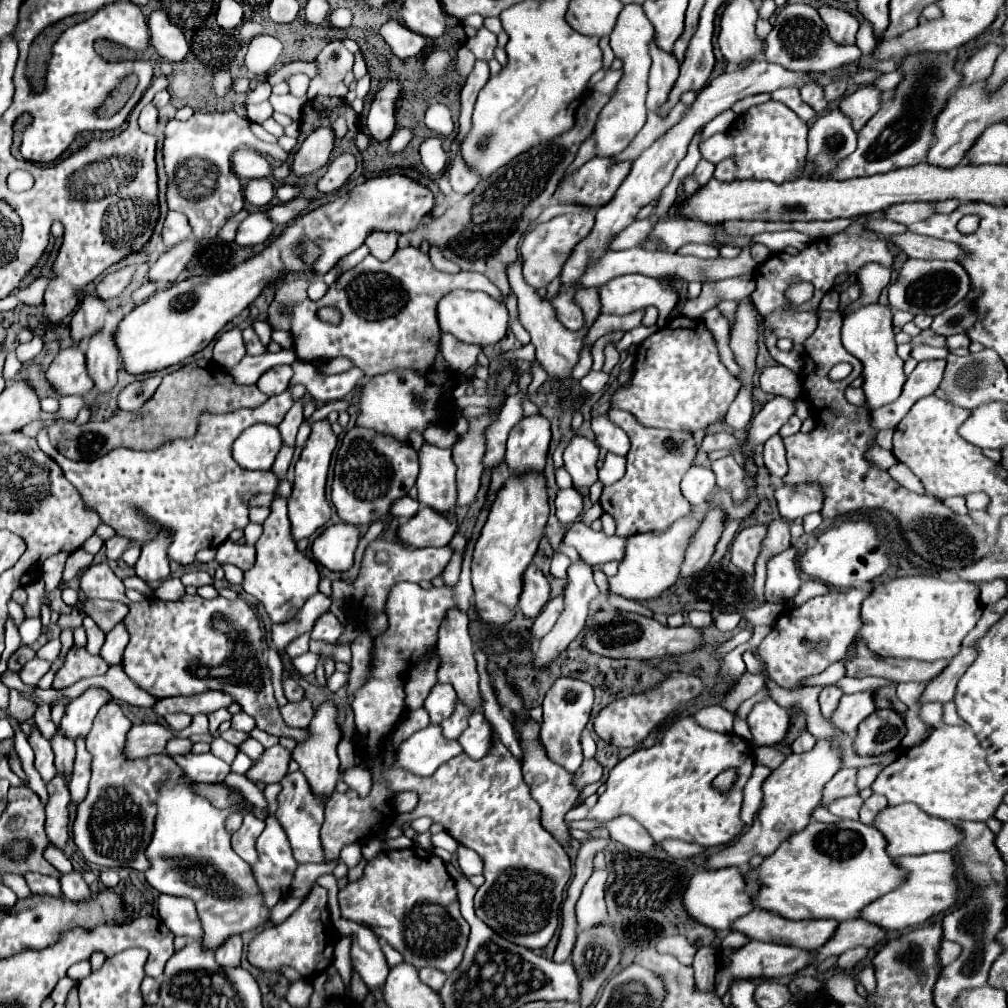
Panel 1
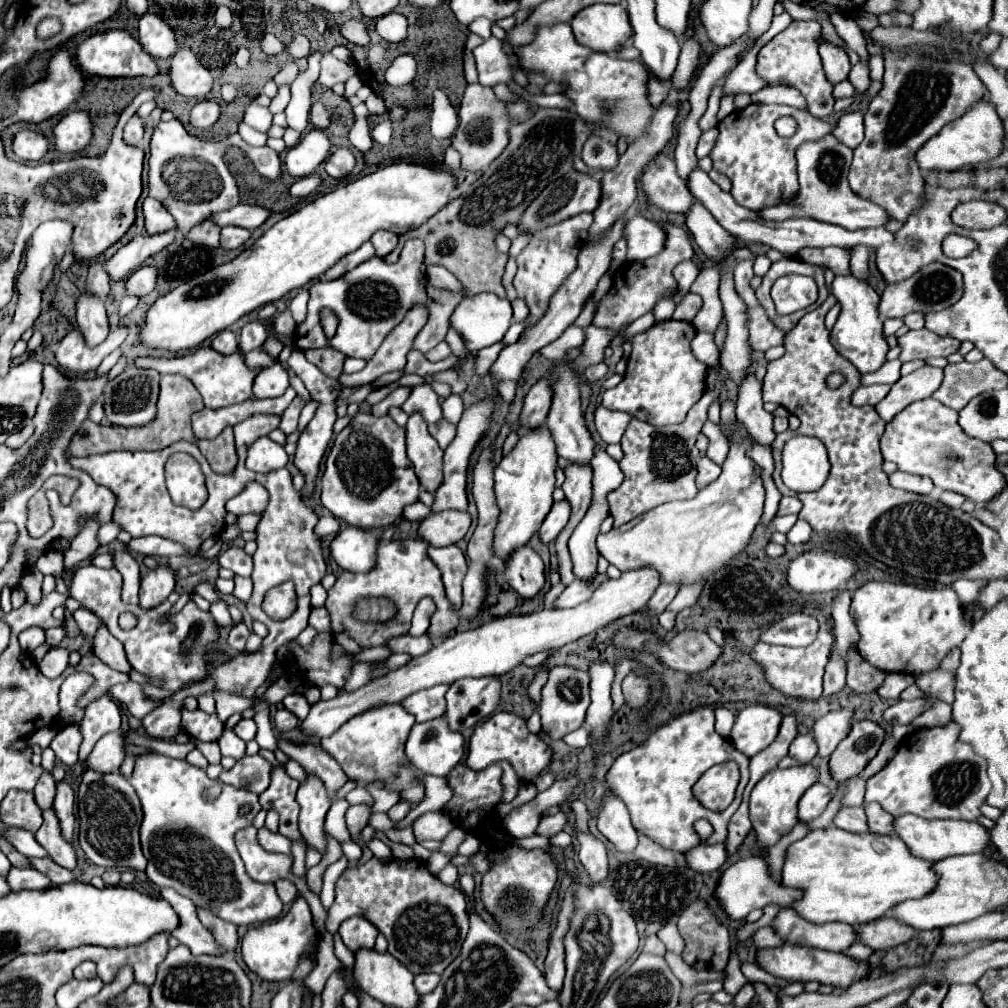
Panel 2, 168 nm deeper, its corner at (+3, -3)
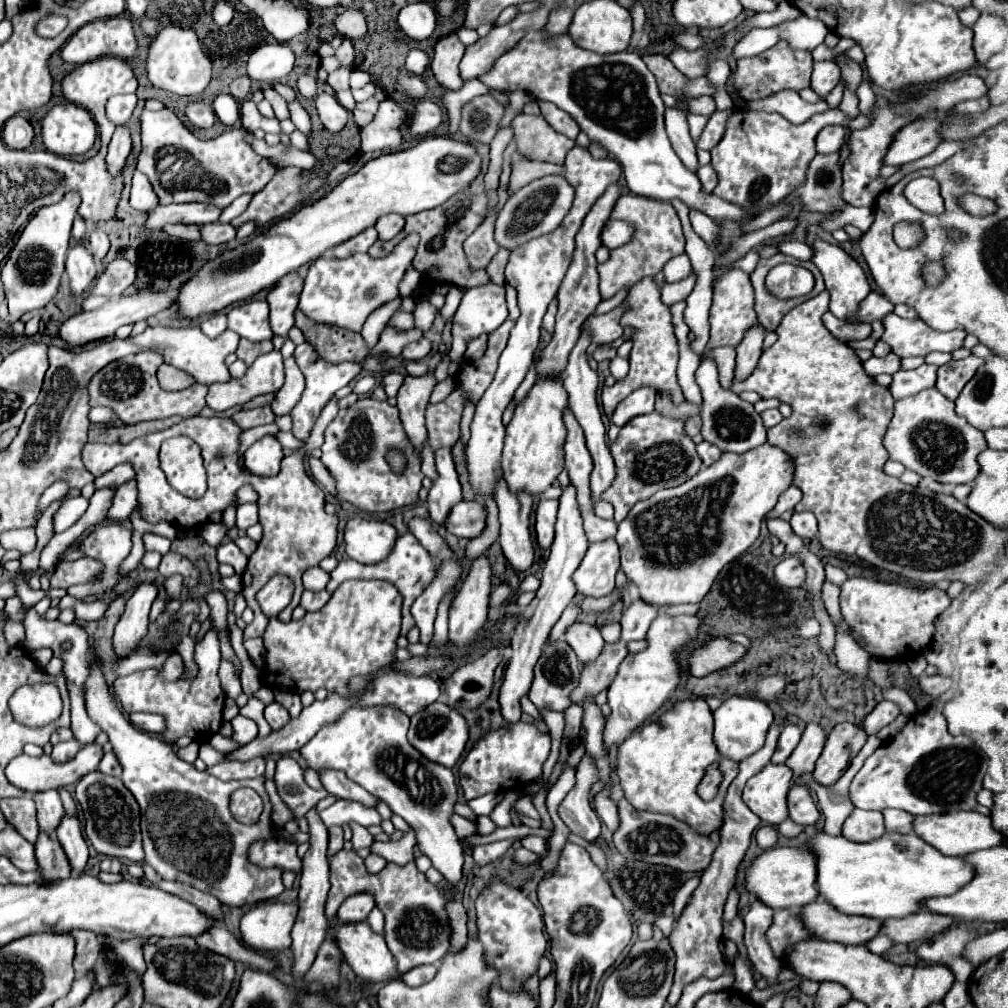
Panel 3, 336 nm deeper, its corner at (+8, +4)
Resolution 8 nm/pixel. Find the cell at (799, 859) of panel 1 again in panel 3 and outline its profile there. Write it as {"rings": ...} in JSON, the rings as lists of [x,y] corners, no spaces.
{"rings":[[[818,833],[808,847],[818,857],[820,899],[846,915],[858,911],[856,915],[874,919],[900,919],[916,913],[924,899],[952,895],[974,877],[974,869],[964,859],[942,855],[914,833],[886,833],[886,837],[870,843],[854,843],[846,837]]]}

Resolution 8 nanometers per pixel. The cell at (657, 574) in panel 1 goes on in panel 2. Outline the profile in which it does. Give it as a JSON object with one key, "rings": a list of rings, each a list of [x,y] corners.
{"rings":[[[651,568],[631,570],[631,572],[623,572],[617,580],[607,578],[593,592],[591,600],[587,600],[575,608],[541,610],[541,612],[533,612],[529,616],[505,616],[505,618],[487,622],[479,628],[447,636],[437,646],[433,646],[427,654],[413,658],[407,666],[393,670],[387,676],[377,678],[377,680],[361,686],[355,692],[337,694],[333,700],[327,700],[327,702],[319,700],[317,704],[311,706],[311,712],[305,718],[305,722],[301,724],[301,730],[305,734],[327,738],[333,732],[337,732],[339,726],[345,724],[349,718],[353,718],[359,712],[365,712],[377,704],[401,702],[417,690],[431,688],[437,684],[453,684],[455,680],[461,680],[461,678],[507,674],[515,666],[519,666],[527,656],[533,656],[537,652],[551,650],[551,648],[559,650],[559,648],[563,648],[563,644],[569,644],[571,640],[579,640],[621,616],[641,610],[647,604],[647,600],[651,600],[657,586],[659,586],[659,574],[651,572]]]}

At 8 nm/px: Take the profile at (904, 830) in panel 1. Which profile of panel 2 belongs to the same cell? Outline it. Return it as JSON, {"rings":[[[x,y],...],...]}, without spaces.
{"rings":[[[903,814],[903,816],[895,818],[893,834],[899,836],[907,844],[907,848],[911,850],[913,856],[919,856],[929,862],[943,860],[943,858],[955,856],[955,854],[975,854],[975,852],[981,852],[989,842],[989,834],[979,822],[927,820],[927,818],[915,816],[915,814]]]}

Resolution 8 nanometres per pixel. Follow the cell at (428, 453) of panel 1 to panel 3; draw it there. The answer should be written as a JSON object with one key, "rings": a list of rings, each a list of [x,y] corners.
{"rings":[[[406,375],[402,387],[398,389],[400,419],[416,451],[422,451],[422,443],[428,437],[428,431],[424,427],[424,411],[434,385],[436,385],[434,375],[424,375],[424,377]]]}

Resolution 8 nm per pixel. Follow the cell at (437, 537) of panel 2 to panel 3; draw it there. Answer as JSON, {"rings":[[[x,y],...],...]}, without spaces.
{"rings":[[[460,501],[448,515],[448,533],[464,539],[478,537],[486,527],[486,507],[480,501]]]}

